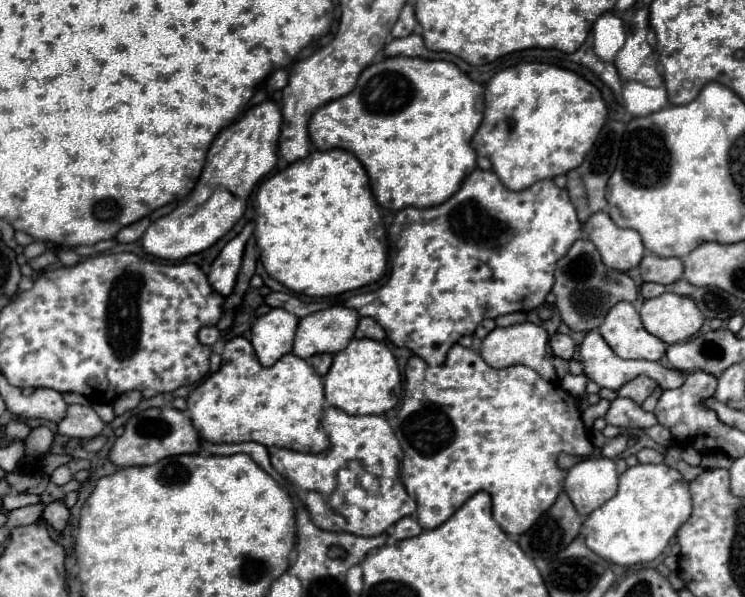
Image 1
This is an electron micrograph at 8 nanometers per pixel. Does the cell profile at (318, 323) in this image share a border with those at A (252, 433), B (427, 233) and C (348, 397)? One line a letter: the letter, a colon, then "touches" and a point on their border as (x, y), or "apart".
A: touches (299, 356)
B: touches (353, 308)
C: touches (343, 348)

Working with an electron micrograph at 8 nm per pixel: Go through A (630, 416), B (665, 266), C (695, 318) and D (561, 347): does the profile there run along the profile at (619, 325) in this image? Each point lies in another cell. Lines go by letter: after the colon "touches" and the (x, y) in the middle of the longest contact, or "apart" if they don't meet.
A: apart
B: apart
C: touches (654, 335)
D: apart

